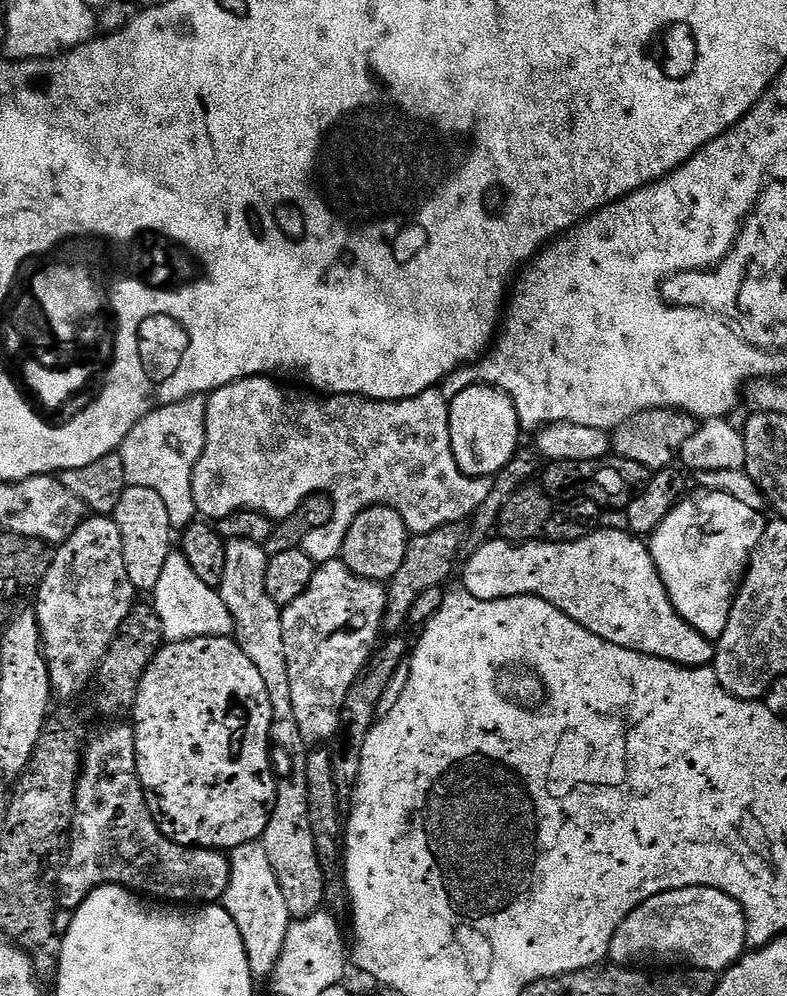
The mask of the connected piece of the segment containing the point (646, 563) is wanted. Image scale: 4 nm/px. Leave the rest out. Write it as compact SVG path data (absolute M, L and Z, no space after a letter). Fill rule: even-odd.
M604 528L601 532L593 530L580 540L549 542L546 550L540 550L540 540L534 540L534 552L546 552L544 556L554 556L554 560L542 564L522 564L512 568L516 570L512 574L494 574L494 564L490 562L490 545L486 543L467 557L469 560L464 568L463 587L479 600L501 600L508 598L509 593L522 590L530 590L530 594L532 590L544 590L545 599L552 596L550 603L558 600L561 610L568 616L577 621L592 618L600 626L606 624L606 628L612 628L616 638L624 640L626 644L638 644L650 652L656 650L690 668L711 665L716 658L715 643L703 636L697 628L690 627L676 611L669 588L656 568L651 547L641 537L620 528ZM552 576L570 576L572 584L566 588L564 582L558 582L562 586L552 586L548 584Z

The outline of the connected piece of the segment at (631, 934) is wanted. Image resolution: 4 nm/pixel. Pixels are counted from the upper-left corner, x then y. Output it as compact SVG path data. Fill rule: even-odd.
M683 888L658 894L630 913L613 940L609 955L611 963L632 966L637 963L635 960L656 960L659 956L668 960L672 952L677 952L684 959L681 961L687 962L691 967L720 974L745 955L744 943L747 940L750 940L748 917L738 901L717 888Z

